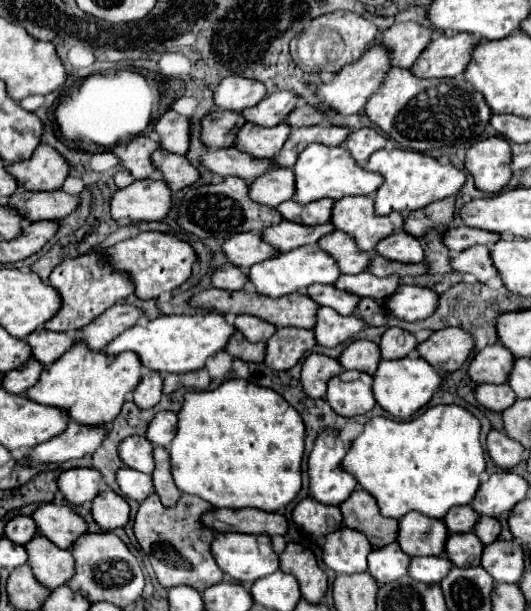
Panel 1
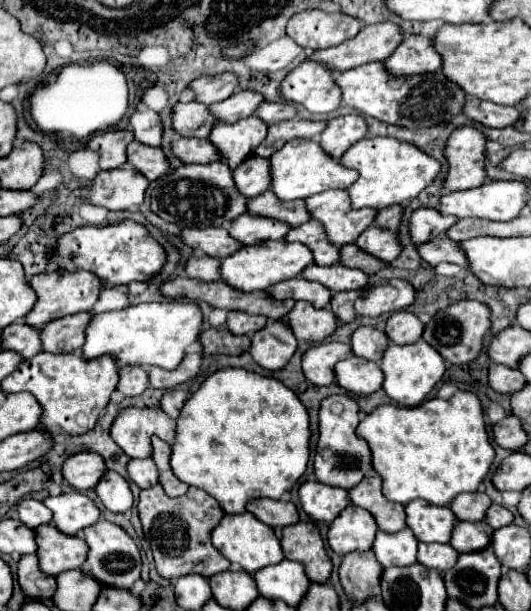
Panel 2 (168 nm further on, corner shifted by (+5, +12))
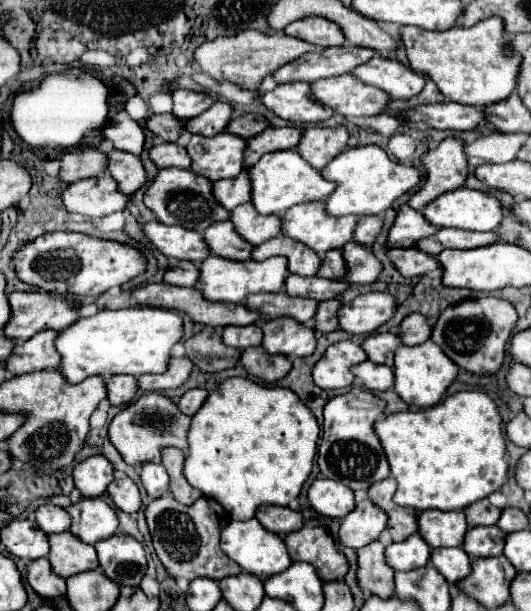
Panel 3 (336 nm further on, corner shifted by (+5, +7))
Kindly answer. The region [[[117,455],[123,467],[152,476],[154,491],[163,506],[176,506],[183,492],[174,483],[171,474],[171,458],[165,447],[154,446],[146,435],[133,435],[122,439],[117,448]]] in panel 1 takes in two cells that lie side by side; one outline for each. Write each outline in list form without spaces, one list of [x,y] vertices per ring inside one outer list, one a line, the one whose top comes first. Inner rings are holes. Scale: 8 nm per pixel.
[[[133,435],[122,439],[117,448],[117,455],[119,455],[123,467],[151,475],[155,467],[153,447],[154,445],[150,443],[146,435]]]
[[[153,447],[153,459],[155,467],[151,476],[153,478],[154,491],[162,501],[163,506],[174,507],[183,492],[174,483],[171,474],[171,458],[165,447]]]

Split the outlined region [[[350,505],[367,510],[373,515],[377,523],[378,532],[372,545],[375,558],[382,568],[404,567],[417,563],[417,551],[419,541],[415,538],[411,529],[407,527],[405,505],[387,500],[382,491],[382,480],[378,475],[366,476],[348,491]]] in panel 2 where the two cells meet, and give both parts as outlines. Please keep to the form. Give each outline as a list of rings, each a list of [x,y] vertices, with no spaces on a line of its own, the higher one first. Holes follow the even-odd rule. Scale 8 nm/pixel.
[[[378,475],[366,476],[348,491],[350,505],[373,515],[378,531],[395,533],[407,527],[405,505],[387,500]]]
[[[408,527],[399,532],[378,531],[372,545],[375,558],[382,568],[404,567],[417,563],[419,541]]]

